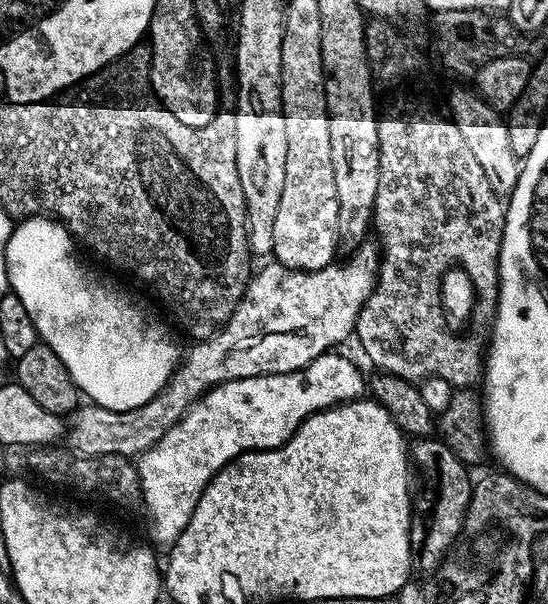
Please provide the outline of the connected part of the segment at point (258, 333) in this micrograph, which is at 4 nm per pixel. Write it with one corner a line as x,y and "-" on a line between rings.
368,239
350,256
348,261
340,260
312,273
290,269
278,263
270,263
260,273
258,270
247,285
235,314
226,325
212,337
196,340
192,344
195,346
188,353
186,350
178,369
167,380
167,386
156,397
149,399
149,403
125,411
113,411
94,403
87,403
76,409
65,433
65,442
71,448
68,450
80,457
138,458
146,449
152,449
208,389
214,389
226,381
246,377
292,373
305,368
310,361
317,359
317,355
339,347
347,336
350,338
354,334
361,307
369,299
375,286
381,253
376,242

